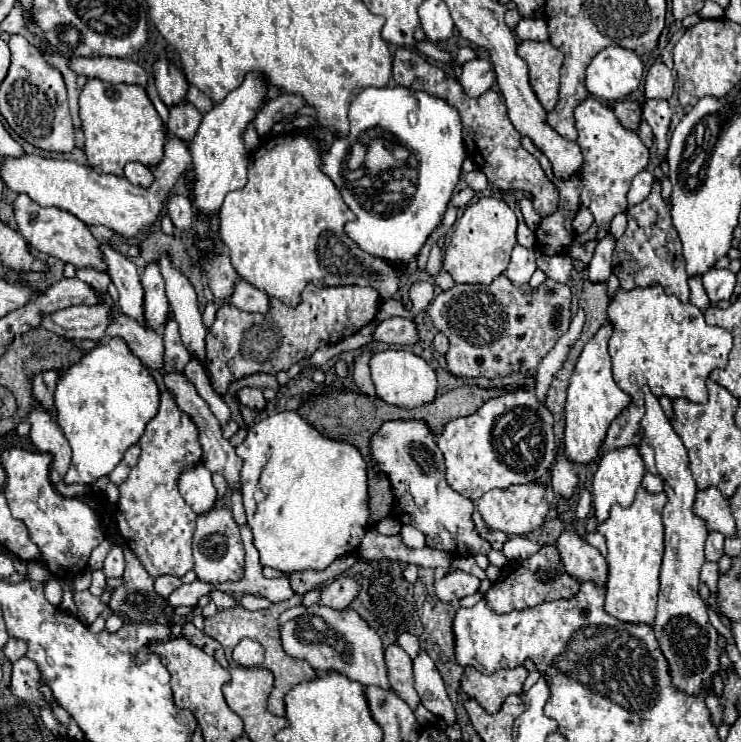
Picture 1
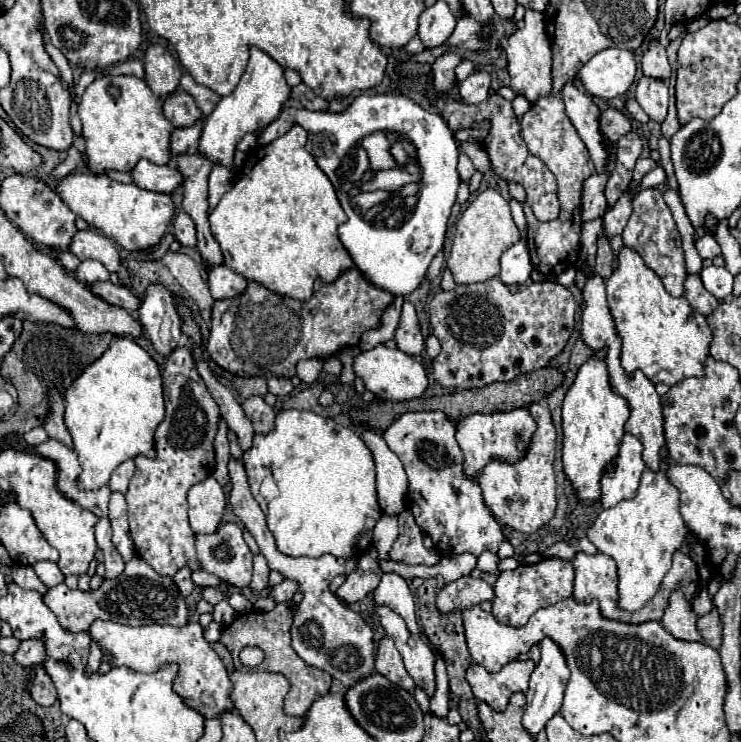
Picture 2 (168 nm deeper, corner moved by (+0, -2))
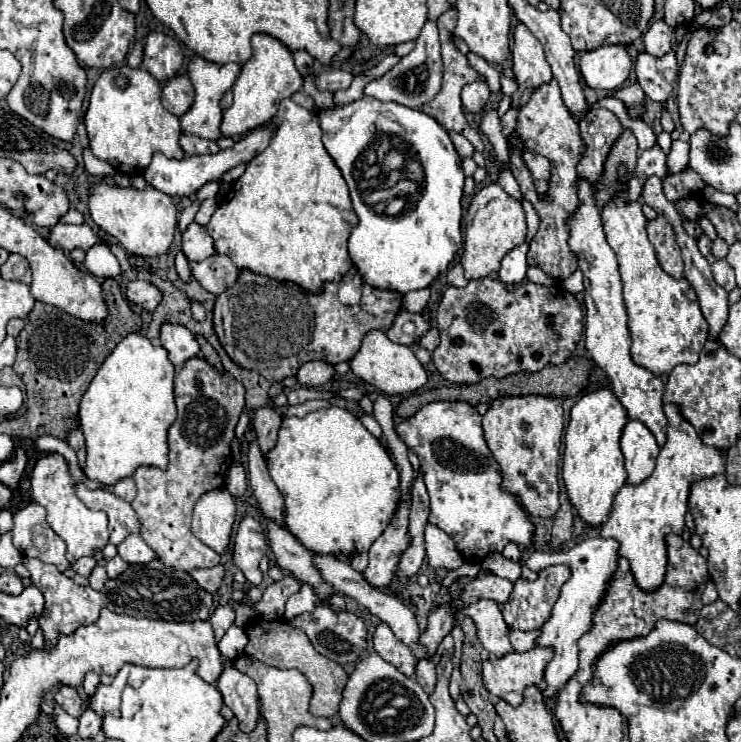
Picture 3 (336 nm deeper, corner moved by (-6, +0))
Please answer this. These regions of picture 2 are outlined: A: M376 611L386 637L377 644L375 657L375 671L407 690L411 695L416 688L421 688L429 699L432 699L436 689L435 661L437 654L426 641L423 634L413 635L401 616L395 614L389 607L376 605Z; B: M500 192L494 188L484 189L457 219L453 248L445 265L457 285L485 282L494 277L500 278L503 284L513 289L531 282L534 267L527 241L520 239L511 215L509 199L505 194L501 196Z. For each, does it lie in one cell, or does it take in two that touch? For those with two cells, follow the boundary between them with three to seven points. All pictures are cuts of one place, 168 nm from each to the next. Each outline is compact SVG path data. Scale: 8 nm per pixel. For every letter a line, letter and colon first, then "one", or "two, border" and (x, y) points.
A: two, border (386, 637), (389, 636), (394, 642), (394, 646), (402, 658), (403, 665), (416, 687)
B: two, border (520, 239), (500, 256), (498, 276)

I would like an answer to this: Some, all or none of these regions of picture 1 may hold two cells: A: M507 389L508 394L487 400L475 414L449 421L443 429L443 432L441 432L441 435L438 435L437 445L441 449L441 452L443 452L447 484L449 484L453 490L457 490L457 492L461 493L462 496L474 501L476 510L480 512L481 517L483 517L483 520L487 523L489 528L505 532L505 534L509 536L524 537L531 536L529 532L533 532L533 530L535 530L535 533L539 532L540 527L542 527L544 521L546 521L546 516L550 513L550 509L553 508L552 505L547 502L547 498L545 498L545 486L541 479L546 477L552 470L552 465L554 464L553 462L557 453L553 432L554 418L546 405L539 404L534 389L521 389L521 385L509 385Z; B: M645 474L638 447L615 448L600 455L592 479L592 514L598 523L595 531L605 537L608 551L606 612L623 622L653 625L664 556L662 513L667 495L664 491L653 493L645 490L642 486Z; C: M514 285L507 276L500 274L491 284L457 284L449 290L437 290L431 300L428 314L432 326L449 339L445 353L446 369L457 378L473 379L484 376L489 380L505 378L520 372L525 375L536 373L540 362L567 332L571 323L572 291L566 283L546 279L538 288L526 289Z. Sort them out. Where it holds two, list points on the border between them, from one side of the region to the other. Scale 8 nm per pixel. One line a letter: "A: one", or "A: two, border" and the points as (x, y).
A: two, border (540, 480), (537, 478), (526, 483), (514, 483), (504, 488), (493, 487), (474, 501)
B: two, border (641, 485), (636, 489), (633, 501), (625, 506), (616, 503), (609, 515), (598, 523)
C: one

